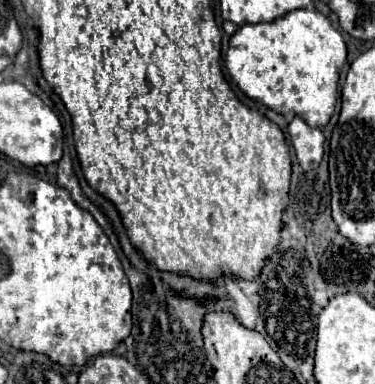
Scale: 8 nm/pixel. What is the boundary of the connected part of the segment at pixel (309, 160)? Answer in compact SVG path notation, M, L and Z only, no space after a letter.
M300 117L290 121L290 139L296 151L296 159L304 171L312 171L320 165L324 155L324 135L320 129L306 125Z

